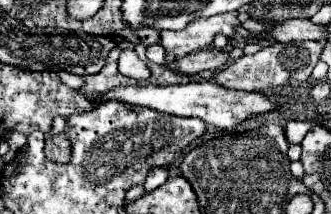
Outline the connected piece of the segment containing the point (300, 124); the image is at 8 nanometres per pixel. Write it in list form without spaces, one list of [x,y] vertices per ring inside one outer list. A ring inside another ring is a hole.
[[[287,121],[285,125],[285,135],[289,143],[301,143],[303,137],[307,135],[307,131],[313,127],[313,123],[305,123],[305,121]]]

